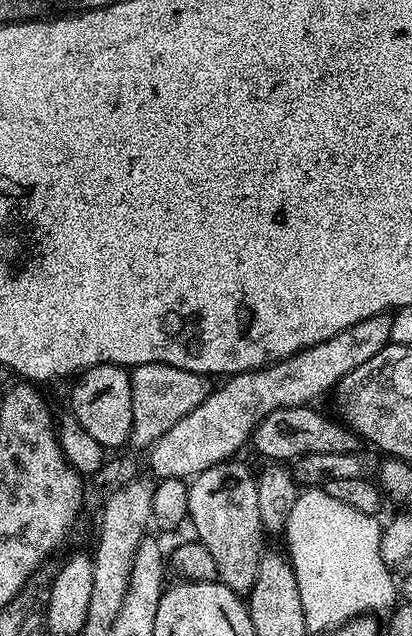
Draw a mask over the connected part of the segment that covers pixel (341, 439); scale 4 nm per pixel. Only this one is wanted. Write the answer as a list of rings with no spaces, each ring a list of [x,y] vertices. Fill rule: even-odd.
[[[305,406],[274,410],[266,418],[262,418],[262,422],[250,437],[251,443],[256,443],[257,450],[268,462],[296,462],[306,455],[361,451],[360,436],[341,423],[338,425],[332,420],[326,420],[322,413],[315,412],[314,409],[315,407]]]

